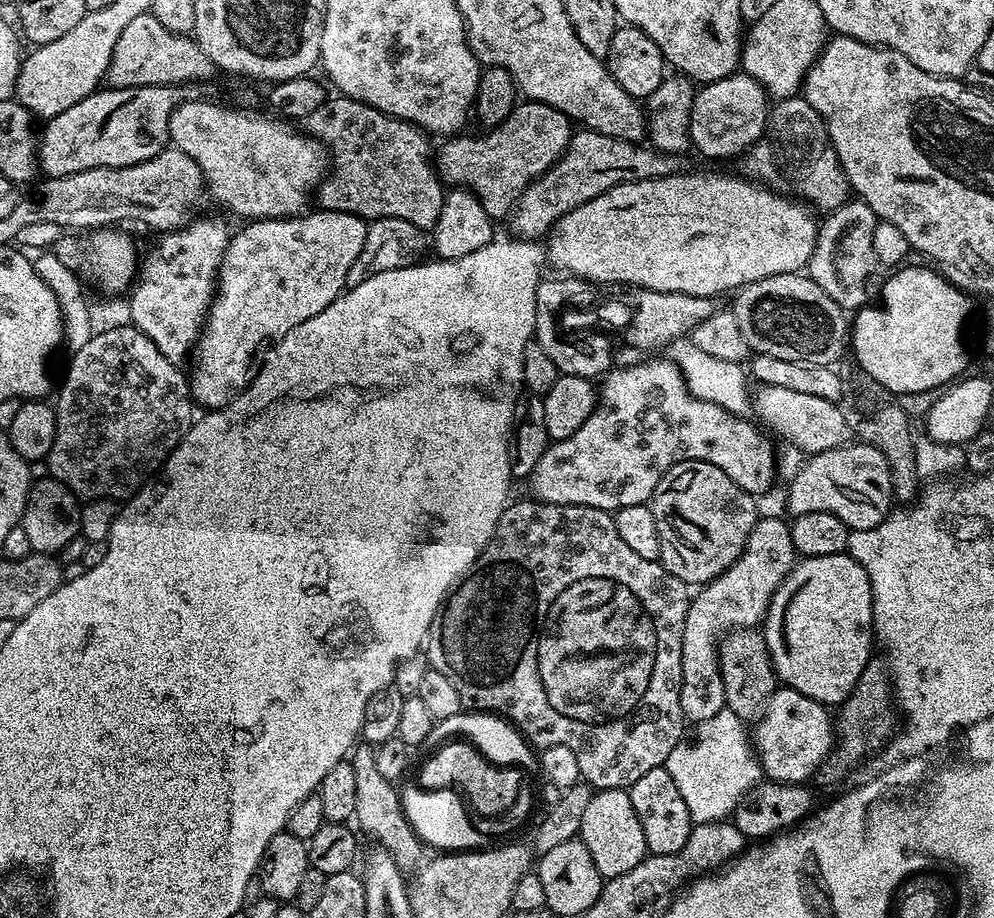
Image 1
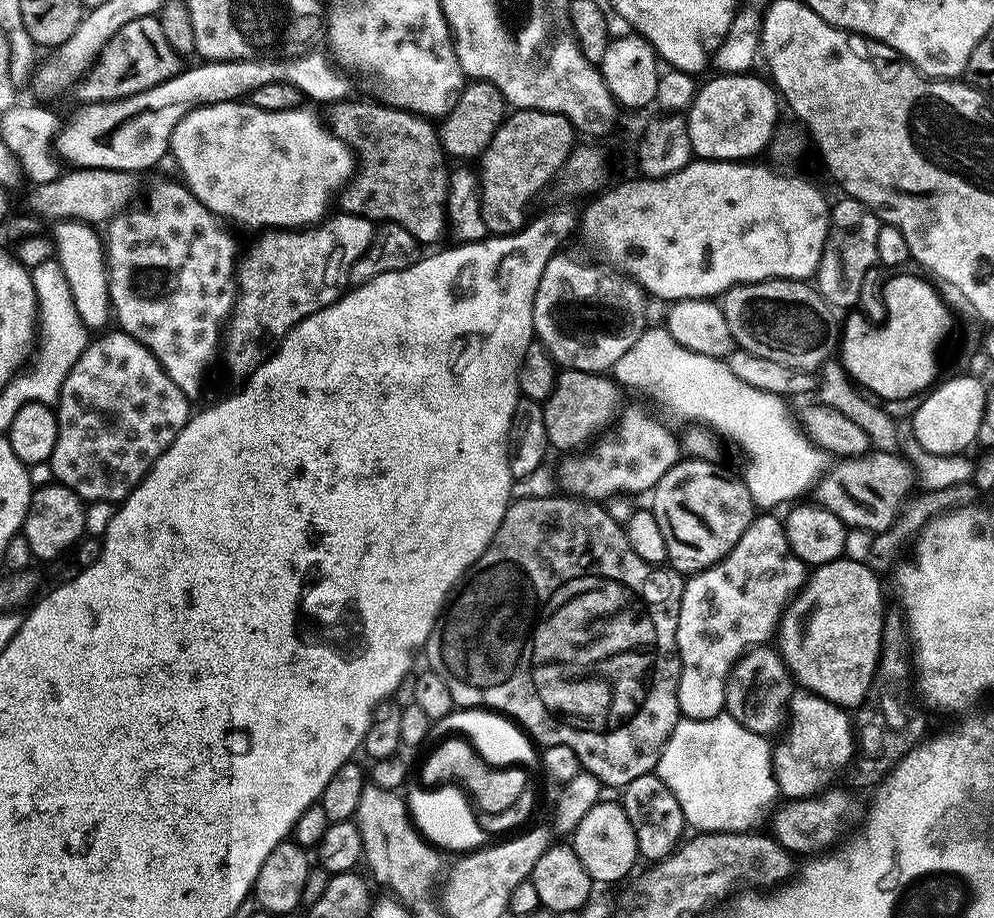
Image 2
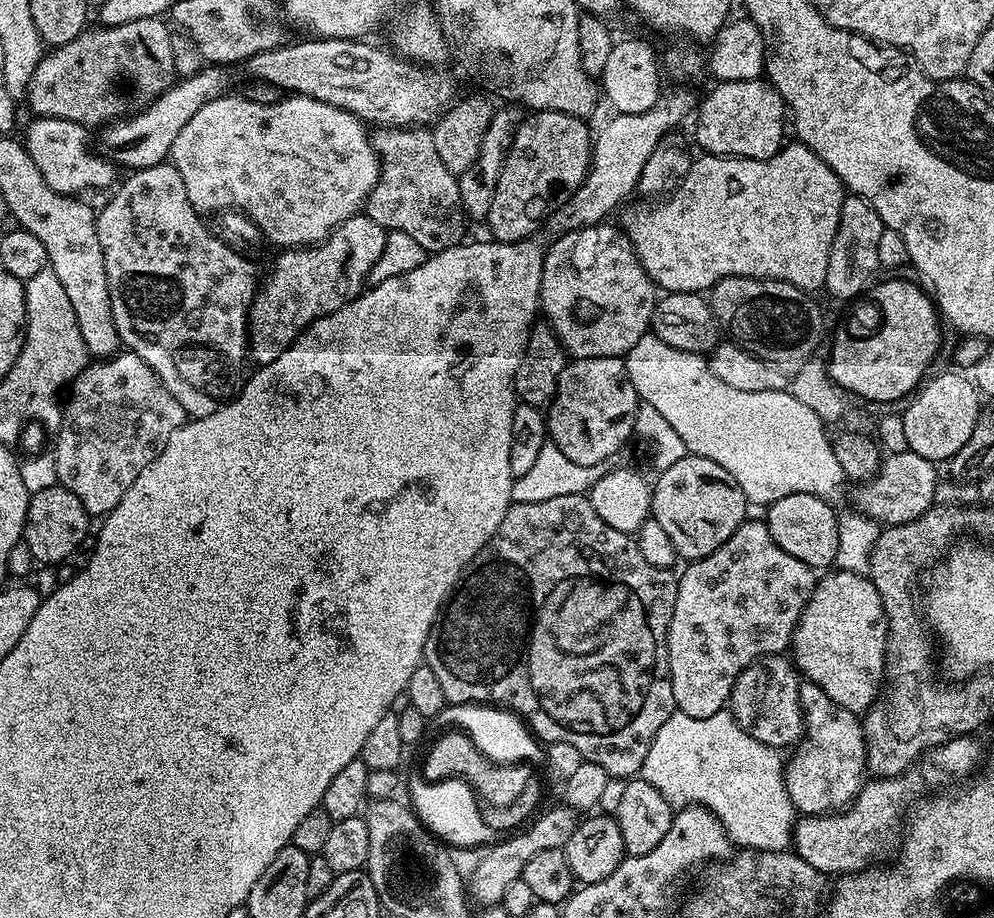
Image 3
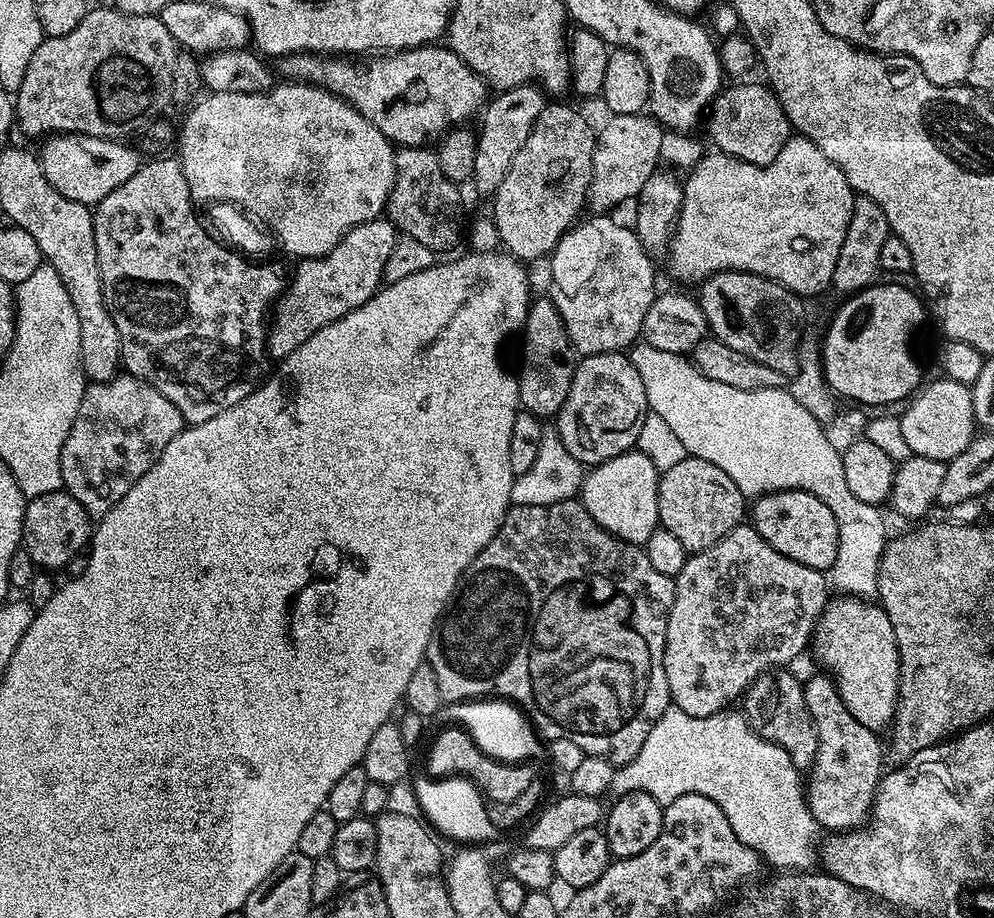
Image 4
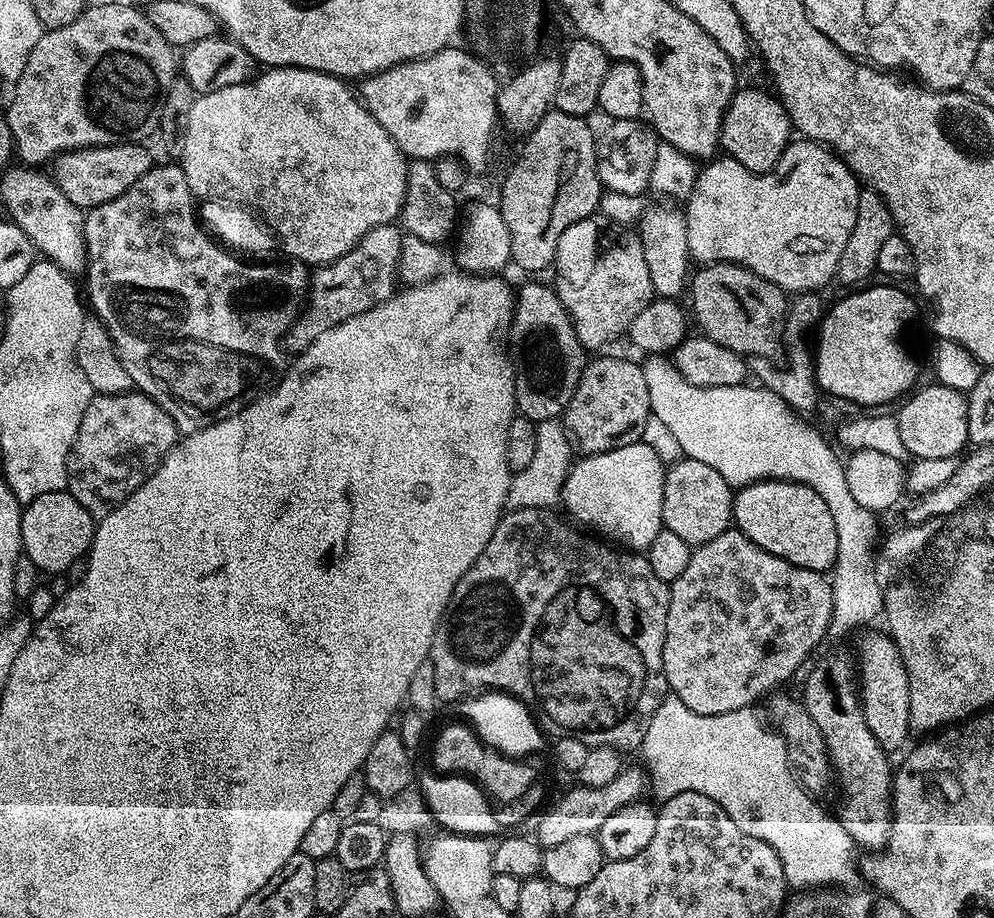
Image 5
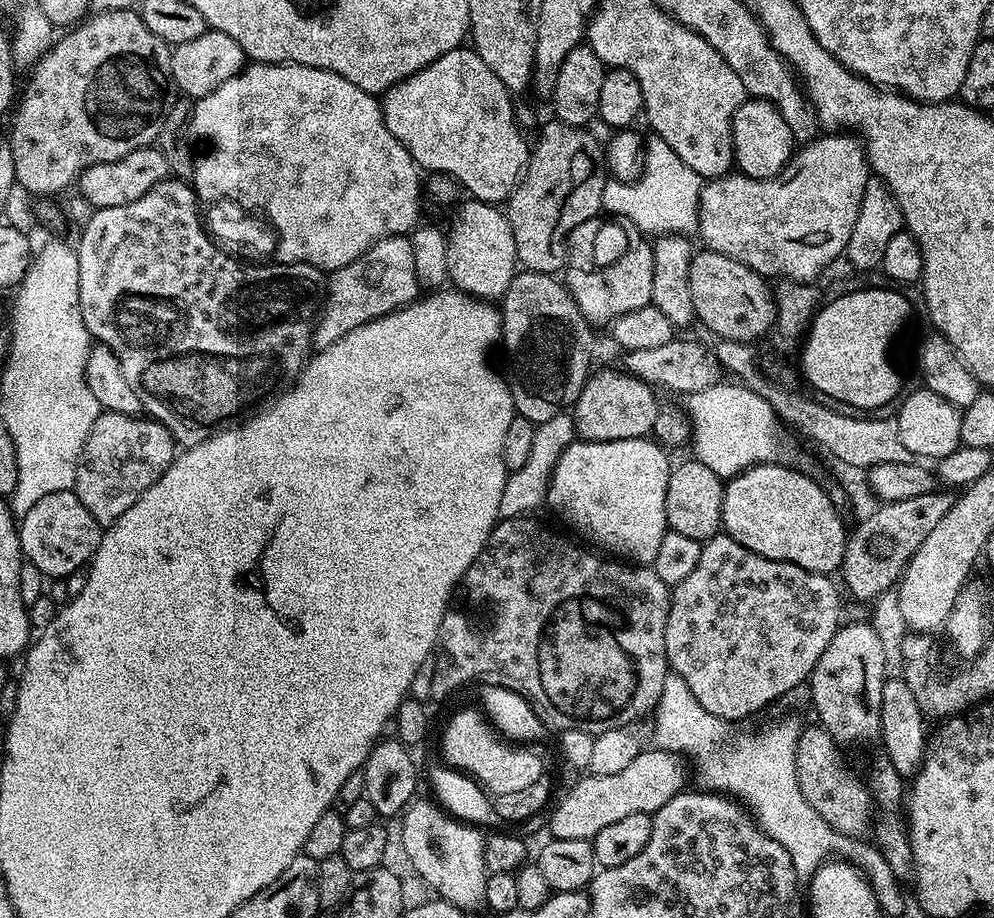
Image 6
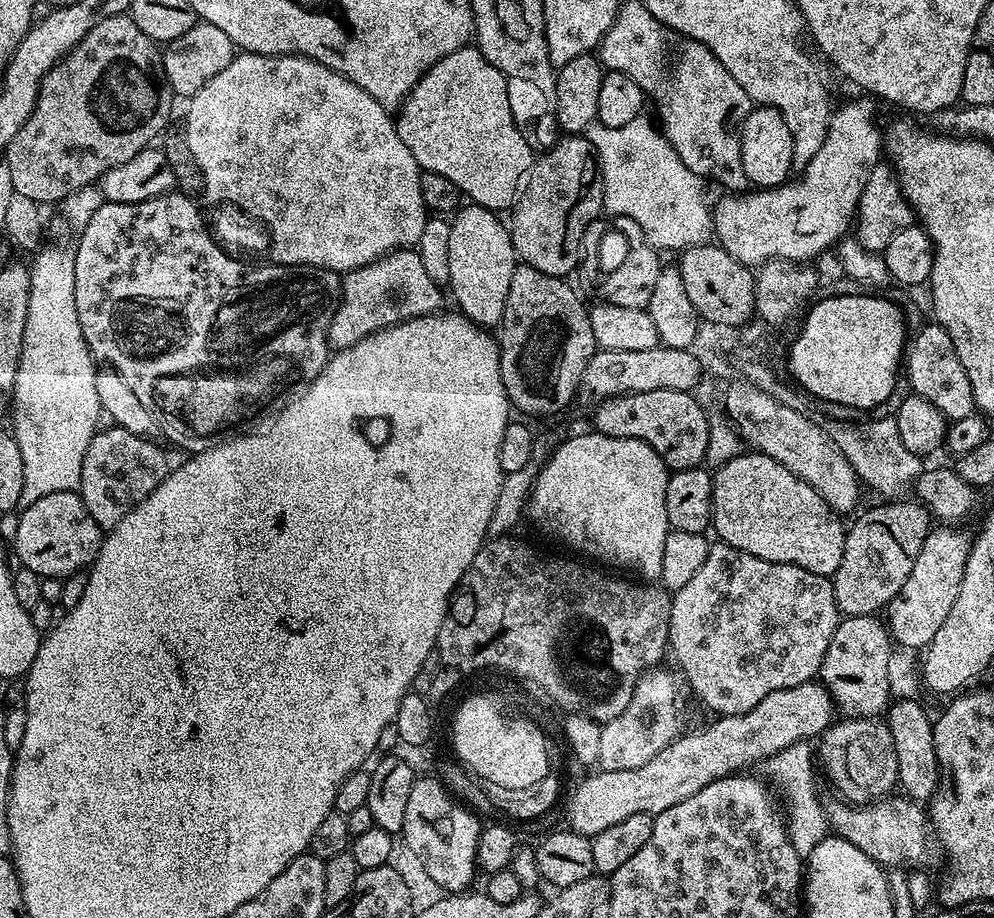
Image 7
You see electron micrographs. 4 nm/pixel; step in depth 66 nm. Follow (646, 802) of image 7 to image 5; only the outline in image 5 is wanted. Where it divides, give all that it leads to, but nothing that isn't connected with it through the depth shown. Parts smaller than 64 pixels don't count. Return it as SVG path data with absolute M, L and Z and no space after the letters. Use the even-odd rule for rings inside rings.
M625 767L618 774L618 778L614 778L614 782L606 782L606 786L601 788L575 786L576 788L570 789L548 813L545 811L535 821L535 823L537 822L536 832L534 831L535 839L544 848L553 848L558 846L558 842L578 838L578 834L590 836L599 833L602 822L606 822L606 818L610 818L610 814L622 810L622 806L635 804L641 799L640 791L646 788L646 776L639 767L637 768Z

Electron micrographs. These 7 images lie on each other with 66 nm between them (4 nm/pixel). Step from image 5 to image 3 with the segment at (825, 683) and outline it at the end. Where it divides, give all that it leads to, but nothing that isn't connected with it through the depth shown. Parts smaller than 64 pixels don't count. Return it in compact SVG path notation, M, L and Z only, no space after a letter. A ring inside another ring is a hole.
M801 683L800 708L804 711L804 735L784 765L786 790L797 813L835 814L849 807L866 783L868 746L864 743L864 726L857 713L838 706L817 684Z

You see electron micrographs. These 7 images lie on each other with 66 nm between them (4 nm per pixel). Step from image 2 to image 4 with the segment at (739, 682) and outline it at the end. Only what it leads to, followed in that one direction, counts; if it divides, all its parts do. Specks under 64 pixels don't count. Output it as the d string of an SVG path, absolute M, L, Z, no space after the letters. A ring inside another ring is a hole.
M769 670L760 675L742 697L742 712L757 735L785 748L796 768L808 770L816 761L820 738L816 735L816 721L806 706L801 677L788 671L792 670Z

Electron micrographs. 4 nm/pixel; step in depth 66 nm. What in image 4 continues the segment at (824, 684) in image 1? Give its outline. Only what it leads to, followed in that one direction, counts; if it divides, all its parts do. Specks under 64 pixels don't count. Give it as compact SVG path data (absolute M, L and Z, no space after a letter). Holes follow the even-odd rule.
M850 595L833 599L816 623L811 651L816 651L825 673L836 682L842 700L872 732L880 734L896 716L896 701L900 699L900 655L894 638L894 626L879 603Z

